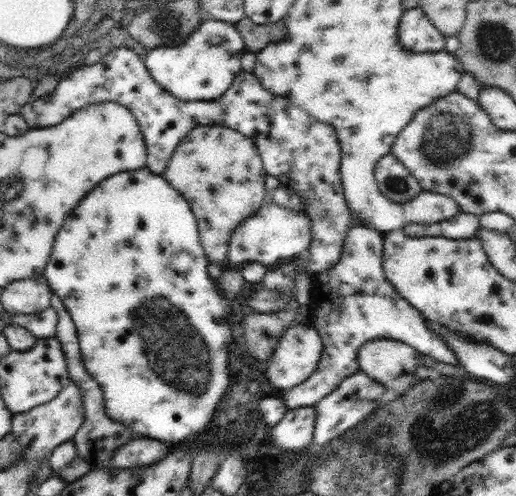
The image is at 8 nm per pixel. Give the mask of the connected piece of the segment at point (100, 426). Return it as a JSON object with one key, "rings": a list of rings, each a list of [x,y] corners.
{"rings":[[[52,294],[52,298],[50,298],[50,308],[52,308],[52,310],[56,312],[56,316],[58,316],[58,320],[56,320],[58,324],[56,324],[56,334],[54,334],[54,338],[58,340],[58,344],[60,344],[60,348],[62,348],[70,382],[76,384],[76,386],[80,388],[80,392],[82,392],[84,422],[82,422],[82,426],[78,428],[78,432],[76,432],[74,438],[72,438],[76,458],[88,462],[92,470],[110,470],[110,468],[112,468],[112,458],[114,458],[116,450],[118,450],[120,446],[126,446],[126,444],[130,442],[130,438],[134,440],[134,432],[128,432],[128,428],[126,428],[122,422],[116,422],[116,420],[112,420],[112,418],[106,414],[102,390],[100,390],[98,382],[86,372],[86,368],[84,368],[84,364],[82,364],[82,354],[80,354],[80,344],[78,344],[76,326],[74,326],[74,322],[70,320],[68,312],[66,312],[64,306],[62,306],[62,300],[60,300],[56,294]]]}

